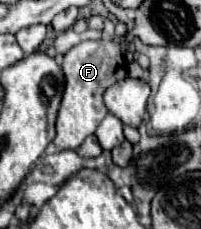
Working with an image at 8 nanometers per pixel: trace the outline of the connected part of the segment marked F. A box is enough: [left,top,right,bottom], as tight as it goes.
[53,38,127,150]

